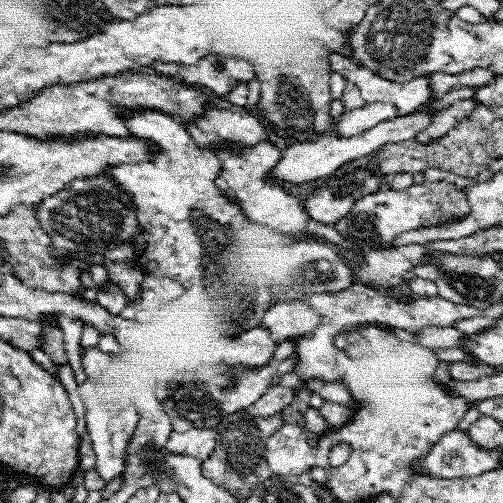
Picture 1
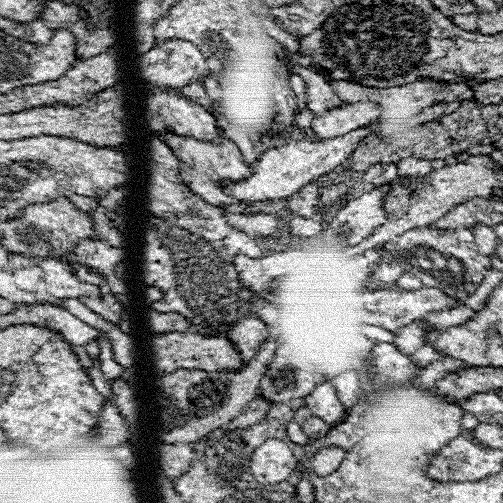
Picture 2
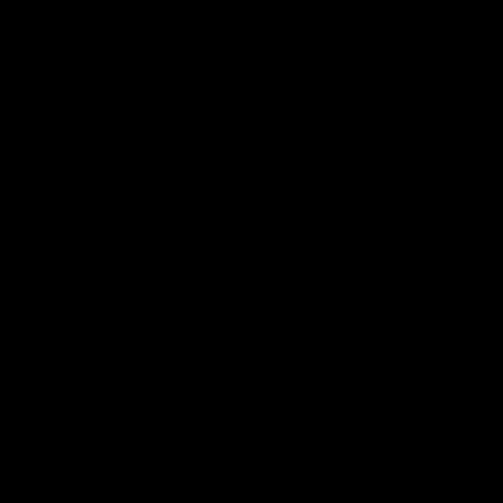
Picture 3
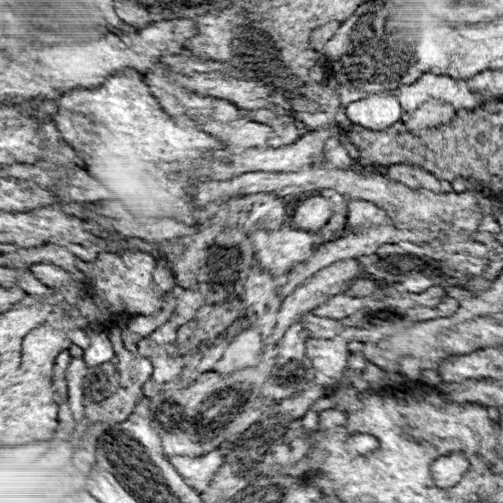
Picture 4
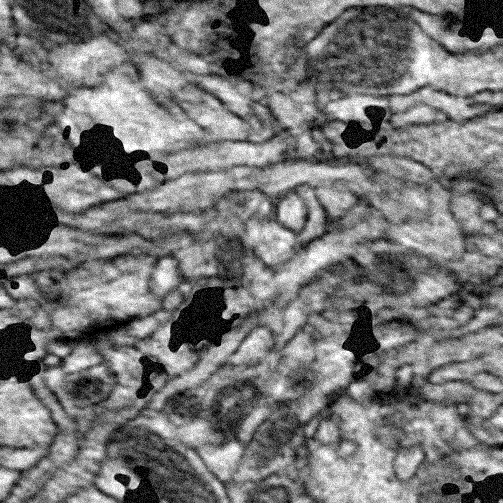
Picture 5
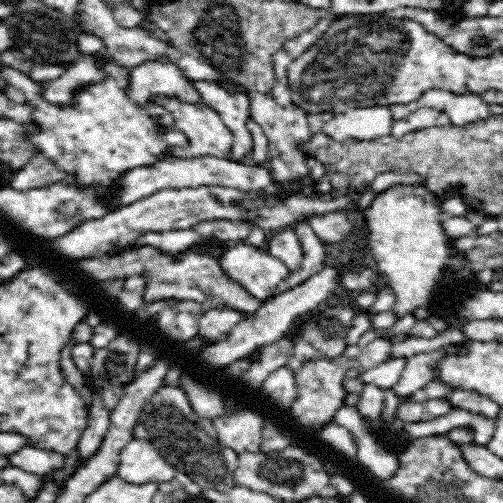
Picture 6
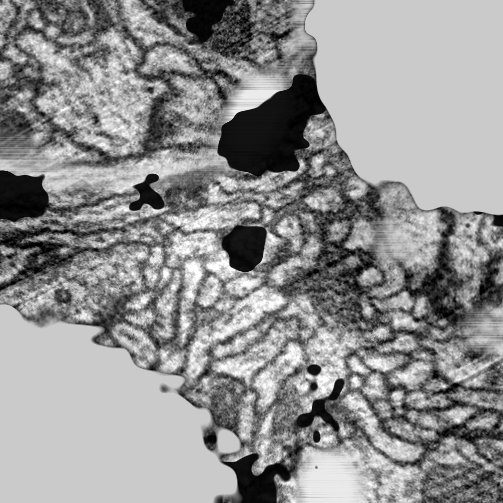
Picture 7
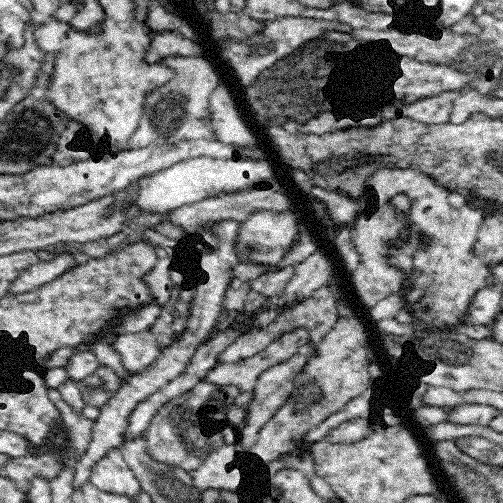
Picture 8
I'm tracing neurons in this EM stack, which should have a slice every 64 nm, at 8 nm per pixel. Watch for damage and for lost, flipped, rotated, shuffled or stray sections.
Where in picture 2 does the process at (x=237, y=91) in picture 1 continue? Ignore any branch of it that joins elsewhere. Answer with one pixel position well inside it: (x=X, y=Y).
(x=196, y=92)

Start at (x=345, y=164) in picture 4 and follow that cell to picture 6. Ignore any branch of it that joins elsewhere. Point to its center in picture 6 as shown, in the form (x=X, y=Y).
(x=286, y=128)

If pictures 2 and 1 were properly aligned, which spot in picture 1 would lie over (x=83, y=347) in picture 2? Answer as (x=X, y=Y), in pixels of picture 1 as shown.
(x=54, y=357)

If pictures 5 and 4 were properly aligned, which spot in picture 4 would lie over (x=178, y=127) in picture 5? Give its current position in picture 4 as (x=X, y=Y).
(x=178, y=135)

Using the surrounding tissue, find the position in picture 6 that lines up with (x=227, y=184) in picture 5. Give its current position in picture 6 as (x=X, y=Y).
(x=211, y=207)

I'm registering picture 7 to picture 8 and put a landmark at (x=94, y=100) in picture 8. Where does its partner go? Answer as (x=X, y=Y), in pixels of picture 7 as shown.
(x=81, y=104)

